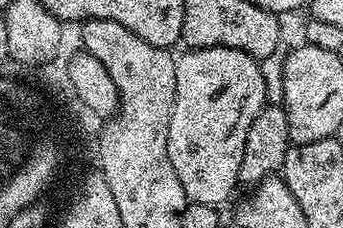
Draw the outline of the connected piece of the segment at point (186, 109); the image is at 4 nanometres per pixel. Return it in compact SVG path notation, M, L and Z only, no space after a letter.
M196 47L183 50L183 52L183 55L179 54L176 59L176 101L168 125L168 161L172 161L172 169L176 169L176 177L180 177L180 185L184 185L184 193L189 202L218 207L233 193L234 187L239 186L238 174L240 161L244 161L244 141L248 137L248 125L252 125L252 121L256 121L256 113L260 113L262 108L267 106L262 64L240 49L227 47Z

